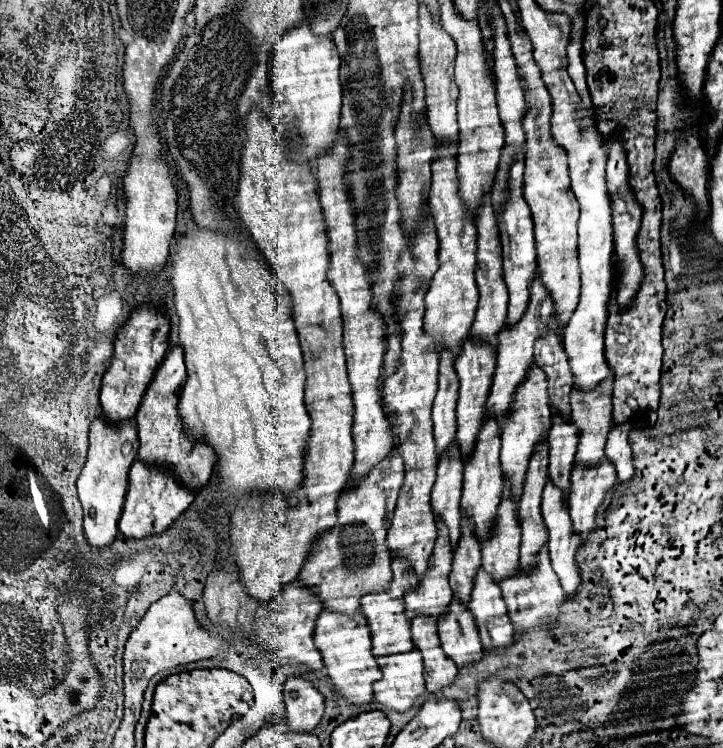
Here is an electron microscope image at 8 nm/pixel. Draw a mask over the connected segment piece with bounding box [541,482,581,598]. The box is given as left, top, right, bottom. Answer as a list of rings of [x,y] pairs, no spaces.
[[[549,482],[545,486],[541,512],[545,526],[549,530],[547,548],[549,548],[551,566],[559,576],[559,582],[567,598],[573,598],[577,594],[577,588],[581,586],[581,574],[575,560],[579,544],[577,544],[577,536],[573,536],[567,504],[561,504],[561,494]]]

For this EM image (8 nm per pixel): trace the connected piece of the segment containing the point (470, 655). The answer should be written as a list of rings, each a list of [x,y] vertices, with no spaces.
[[[457,600],[451,602],[449,616],[441,620],[437,632],[439,632],[443,652],[447,654],[447,658],[455,662],[459,670],[483,658],[473,616],[469,616],[467,608],[457,608]]]

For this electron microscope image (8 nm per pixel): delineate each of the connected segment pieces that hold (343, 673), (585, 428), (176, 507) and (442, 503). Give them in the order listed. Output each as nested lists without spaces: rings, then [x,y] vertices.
[[[321,612],[315,628],[315,646],[323,656],[323,664],[329,680],[335,686],[335,692],[343,696],[349,704],[361,706],[373,700],[373,684],[381,680],[381,670],[371,654],[371,634],[363,614],[359,616],[341,616],[331,612]]]
[[[613,374],[607,376],[593,396],[585,396],[585,392],[571,392],[571,424],[579,430],[579,446],[575,454],[575,464],[593,468],[603,458],[603,448],[607,442],[607,434],[611,430],[611,390],[613,390]]]
[[[135,460],[129,472],[129,490],[127,490],[123,514],[119,520],[119,532],[125,538],[133,538],[133,540],[149,538],[153,534],[163,534],[189,508],[193,498],[195,498],[195,492],[183,488],[173,478],[171,472],[151,468]]]
[[[453,444],[453,448],[449,448],[449,452],[445,452],[437,464],[437,480],[431,492],[433,516],[447,526],[451,548],[457,546],[461,536],[461,512],[457,508],[461,500],[461,486],[463,468],[461,460],[457,460],[457,444]]]

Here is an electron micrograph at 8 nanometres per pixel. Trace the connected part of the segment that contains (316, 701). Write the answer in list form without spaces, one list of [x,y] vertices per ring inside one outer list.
[[[289,678],[283,694],[289,732],[313,732],[323,716],[323,696],[303,678]]]

